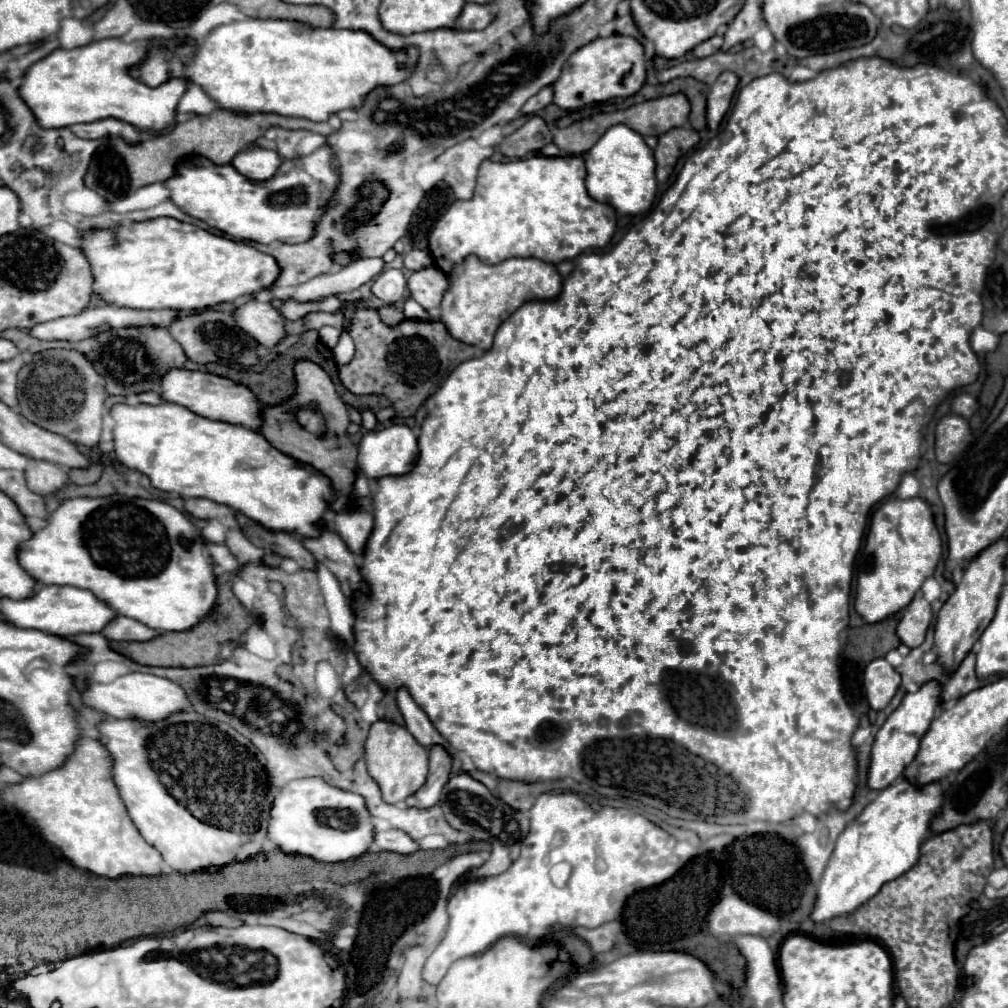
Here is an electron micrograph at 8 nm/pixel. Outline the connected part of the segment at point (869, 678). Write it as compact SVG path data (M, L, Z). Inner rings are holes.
M877 658L871 664L867 664L863 674L863 686L869 706L873 710L881 710L891 702L893 694L901 686L901 676L885 658Z

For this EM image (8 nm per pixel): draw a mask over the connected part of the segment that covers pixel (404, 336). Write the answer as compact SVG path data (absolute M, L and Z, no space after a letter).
M367 308L355 312L349 334L355 344L355 356L349 364L339 366L341 384L353 394L385 396L399 416L413 416L457 364L475 356L475 348L451 338L441 322L403 320L399 326L391 328L383 326L379 314Z

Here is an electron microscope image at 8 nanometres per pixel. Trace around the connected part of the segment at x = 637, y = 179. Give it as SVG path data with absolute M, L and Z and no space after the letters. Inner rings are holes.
M625 124L611 126L599 142L585 154L587 190L595 200L607 202L619 214L645 214L655 200L655 158L643 136Z

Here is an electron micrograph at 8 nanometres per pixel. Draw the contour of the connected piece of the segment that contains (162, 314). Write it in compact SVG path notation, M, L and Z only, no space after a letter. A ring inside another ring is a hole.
M101 306L101 308L85 308L81 314L77 316L65 316L65 318L57 318L45 324L37 324L33 326L29 332L35 338L41 340L69 340L69 342L79 342L85 338L95 336L101 328L123 328L123 326L159 326L159 328L167 328L173 320L177 318L175 310L131 310L131 308L117 308L117 306Z

